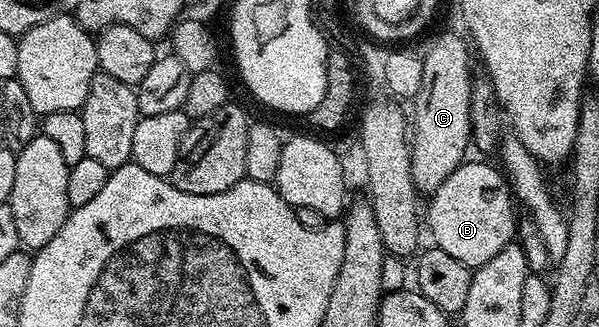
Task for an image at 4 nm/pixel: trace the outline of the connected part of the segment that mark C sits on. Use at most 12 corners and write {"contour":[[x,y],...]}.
{"contour":[[469,42],[422,53],[412,178],[431,195],[472,145]]}

